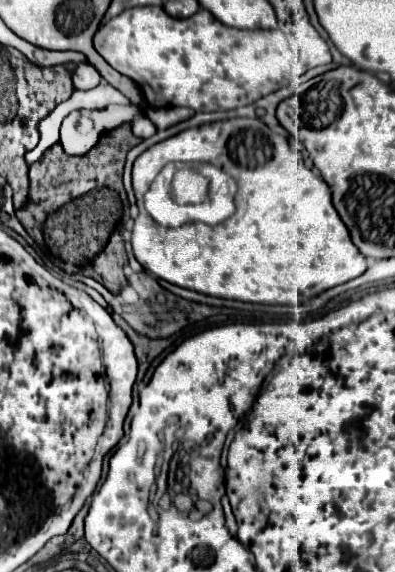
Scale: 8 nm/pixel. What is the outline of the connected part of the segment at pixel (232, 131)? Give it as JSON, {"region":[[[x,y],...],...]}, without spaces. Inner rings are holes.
{"region":[[[227,119],[217,123],[207,123],[177,133],[141,153],[133,163],[133,189],[137,197],[139,217],[133,229],[133,253],[137,261],[155,277],[175,283],[179,287],[223,297],[265,305],[295,305],[307,303],[315,295],[337,287],[345,281],[359,277],[367,269],[367,259],[357,253],[345,223],[337,215],[331,203],[329,185],[315,177],[303,163],[301,155],[293,151],[285,137],[273,135],[271,129],[261,119]],[[167,163],[211,163],[223,167],[225,173],[237,181],[237,201],[235,213],[221,225],[183,225],[181,229],[165,229],[145,213],[143,193],[149,189],[157,173]]]}

